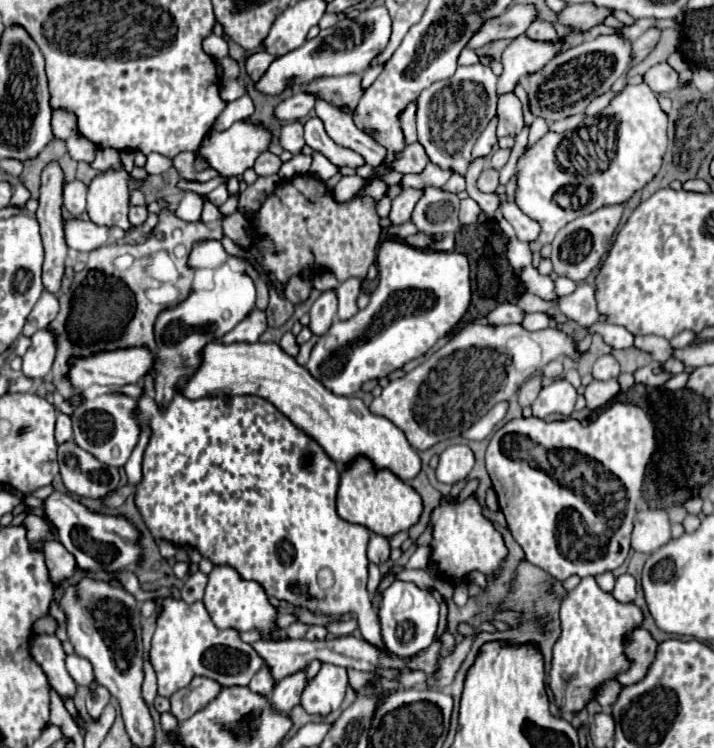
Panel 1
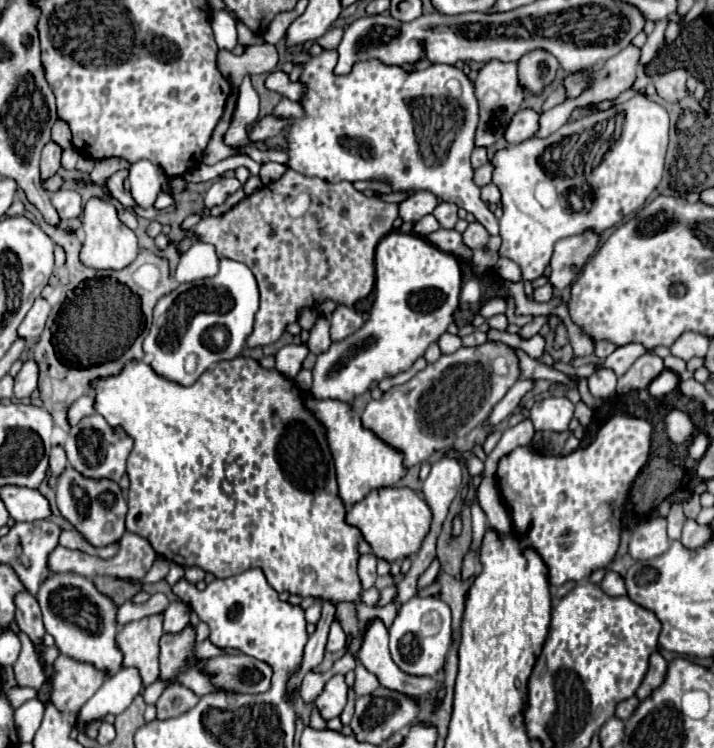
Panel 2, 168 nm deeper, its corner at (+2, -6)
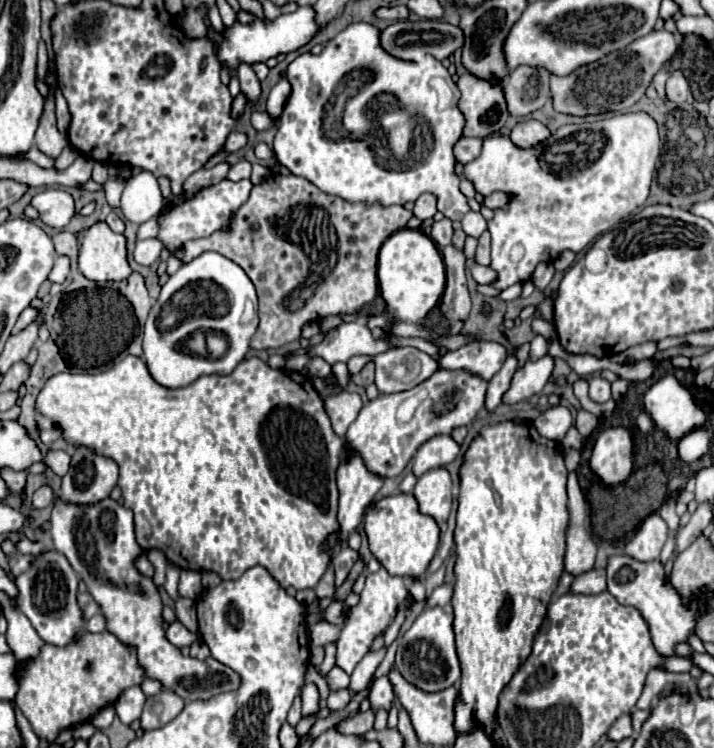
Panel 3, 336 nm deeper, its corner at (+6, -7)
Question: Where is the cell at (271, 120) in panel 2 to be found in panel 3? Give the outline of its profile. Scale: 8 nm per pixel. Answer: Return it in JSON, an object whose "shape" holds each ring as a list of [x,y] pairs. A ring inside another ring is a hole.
{"shape":[[[230,132],[230,136],[226,138],[226,144],[224,144],[224,150],[226,152],[238,152],[240,148],[244,148],[248,144],[248,136],[242,134],[242,132]]]}

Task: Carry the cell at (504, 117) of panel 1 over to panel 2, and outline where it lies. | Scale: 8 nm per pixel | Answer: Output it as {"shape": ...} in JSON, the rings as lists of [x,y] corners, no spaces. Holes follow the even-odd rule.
{"shape":[[[532,109],[518,111],[514,115],[514,119],[510,121],[506,133],[504,133],[506,141],[512,143],[512,145],[516,145],[516,143],[522,143],[522,141],[534,137],[536,131],[538,131],[538,127],[540,127],[538,119],[540,119],[540,115],[536,111],[532,111]]]}

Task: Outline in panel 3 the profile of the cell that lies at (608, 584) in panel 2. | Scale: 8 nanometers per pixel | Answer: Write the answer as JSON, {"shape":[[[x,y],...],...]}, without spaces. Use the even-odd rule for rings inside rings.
{"shape":[[[594,568],[590,572],[584,572],[574,578],[570,592],[576,594],[600,594],[606,590],[606,570]]]}

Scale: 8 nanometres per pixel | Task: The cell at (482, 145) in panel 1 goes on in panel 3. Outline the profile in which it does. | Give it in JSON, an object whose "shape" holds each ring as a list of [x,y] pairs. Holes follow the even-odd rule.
{"shape":[[[466,72],[456,84],[462,94],[458,106],[462,106],[462,114],[466,118],[464,136],[485,138],[482,154],[464,166],[464,176],[474,182],[474,188],[480,194],[492,194],[494,190],[508,194],[508,204],[500,210],[494,210],[494,218],[488,222],[488,230],[492,234],[490,268],[498,272],[498,280],[494,282],[496,288],[504,290],[516,282],[530,280],[540,262],[552,262],[562,250],[580,252],[590,242],[594,242],[596,236],[610,232],[624,216],[646,202],[662,150],[658,122],[650,114],[628,112],[598,122],[566,124],[552,132],[542,144],[524,150],[514,146],[509,136],[498,133],[510,118],[500,82],[492,84],[490,80]]]}

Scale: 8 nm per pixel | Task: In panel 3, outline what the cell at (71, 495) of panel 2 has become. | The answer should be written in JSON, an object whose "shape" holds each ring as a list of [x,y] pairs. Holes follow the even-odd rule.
{"shape":[[[58,498],[52,508],[50,536],[54,548],[68,558],[78,576],[88,584],[88,592],[100,604],[108,620],[108,632],[114,632],[124,644],[134,644],[138,648],[138,662],[148,678],[160,680],[166,690],[178,692],[186,702],[208,700],[216,694],[240,688],[242,678],[230,666],[212,656],[208,660],[182,656],[180,650],[166,640],[158,588],[134,568],[134,560],[142,548],[136,544],[132,512],[128,508],[112,498],[104,498],[96,504],[72,504]]]}

